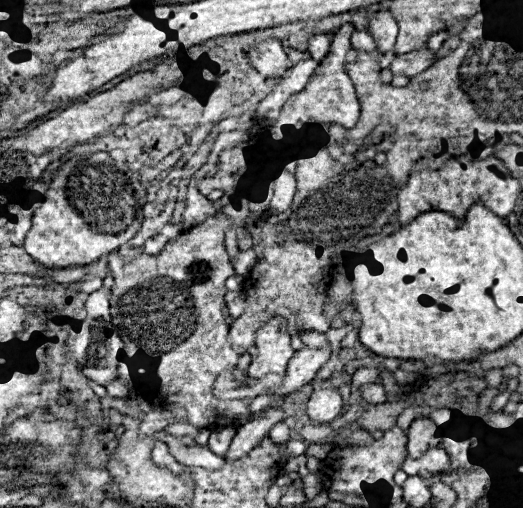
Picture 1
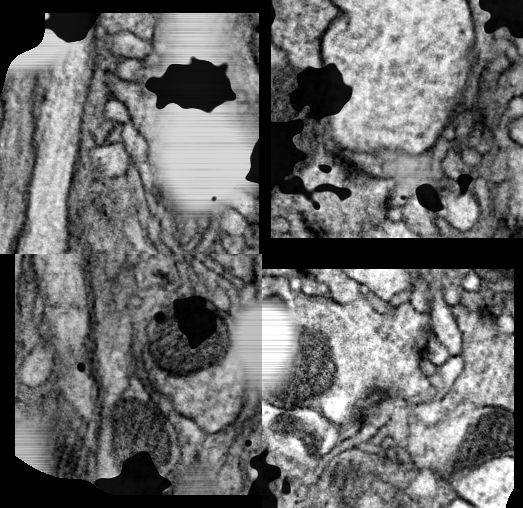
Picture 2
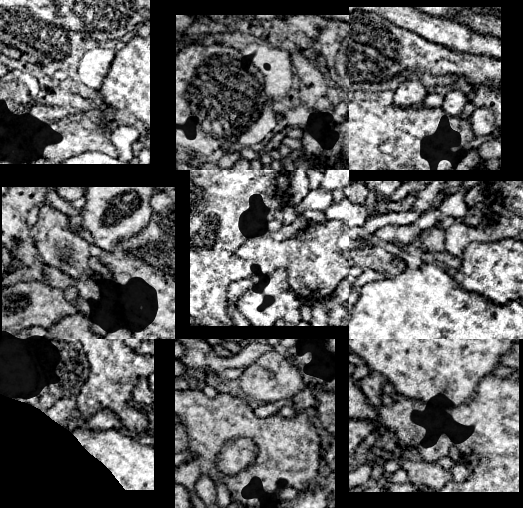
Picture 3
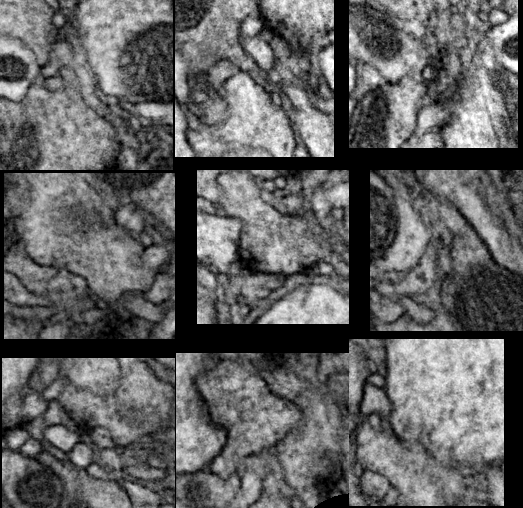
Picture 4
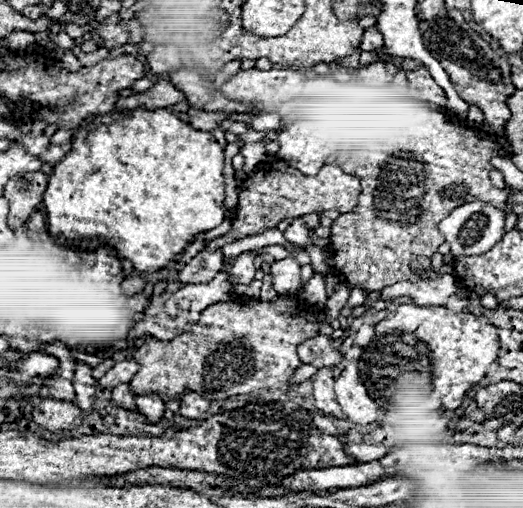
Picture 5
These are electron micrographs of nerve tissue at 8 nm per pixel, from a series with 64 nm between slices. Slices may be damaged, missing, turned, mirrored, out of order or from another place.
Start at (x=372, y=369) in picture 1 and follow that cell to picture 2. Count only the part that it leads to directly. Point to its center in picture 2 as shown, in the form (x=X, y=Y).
(x=455, y=169)

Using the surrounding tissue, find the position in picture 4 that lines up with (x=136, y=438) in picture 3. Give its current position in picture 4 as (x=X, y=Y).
(x=182, y=105)

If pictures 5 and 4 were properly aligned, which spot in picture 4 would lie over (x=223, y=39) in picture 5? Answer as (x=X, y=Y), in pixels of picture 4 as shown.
(x=143, y=398)

